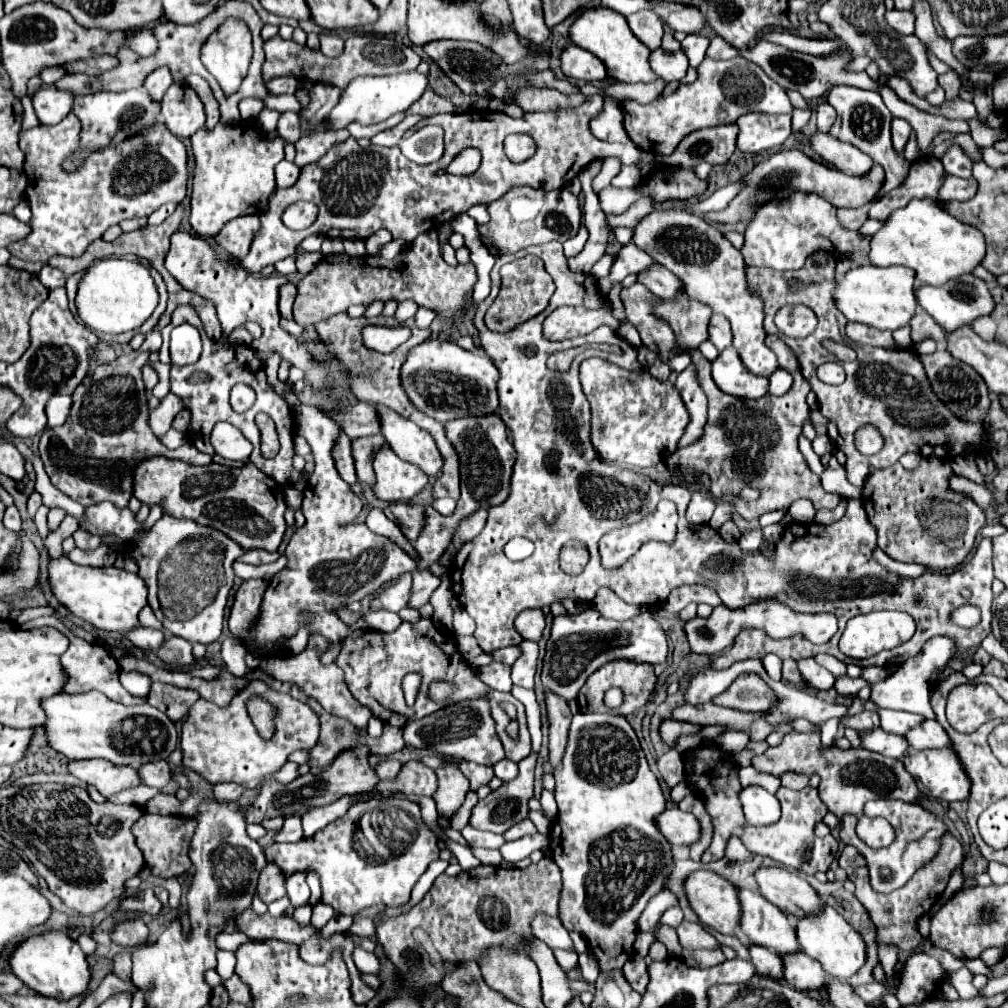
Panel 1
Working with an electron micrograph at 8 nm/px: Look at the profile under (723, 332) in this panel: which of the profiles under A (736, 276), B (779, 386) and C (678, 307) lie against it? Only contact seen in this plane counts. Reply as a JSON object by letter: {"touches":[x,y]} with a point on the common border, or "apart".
{"A":{"touches":[729,323]},"B":"apart","C":{"touches":[708,326]}}

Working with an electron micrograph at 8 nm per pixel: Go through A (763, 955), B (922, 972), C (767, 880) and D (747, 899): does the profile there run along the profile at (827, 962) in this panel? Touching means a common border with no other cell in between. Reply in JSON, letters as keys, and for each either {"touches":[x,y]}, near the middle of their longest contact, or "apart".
{"A":"apart","B":"apart","C":{"touches":[812,914]},"D":{"touches":[797,936]}}

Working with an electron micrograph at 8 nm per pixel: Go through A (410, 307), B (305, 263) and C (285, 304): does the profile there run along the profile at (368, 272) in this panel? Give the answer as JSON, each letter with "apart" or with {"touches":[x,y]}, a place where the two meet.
{"A":{"touches":[410,299]},"B":{"touches":[315,266]},"C":{"touches":[294,301]}}

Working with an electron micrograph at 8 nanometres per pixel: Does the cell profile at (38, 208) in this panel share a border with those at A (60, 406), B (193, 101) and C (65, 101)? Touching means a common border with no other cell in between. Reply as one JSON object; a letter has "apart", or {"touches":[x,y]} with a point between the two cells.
{"A":"apart","B":{"touches":[169,130]},"C":{"touches":[57,122]}}

